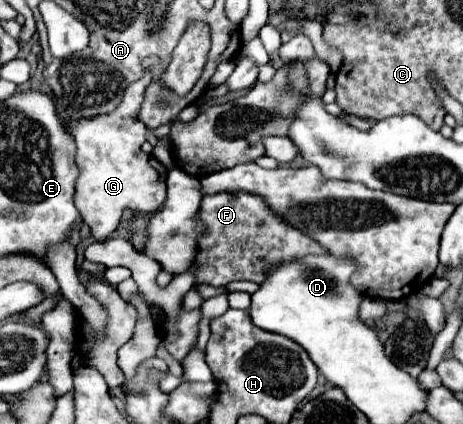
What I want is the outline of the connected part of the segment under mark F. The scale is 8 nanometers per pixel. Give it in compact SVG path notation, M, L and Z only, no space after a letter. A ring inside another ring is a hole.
M216 193L206 195L200 203L198 219L206 225L206 231L198 237L198 255L194 259L196 283L208 283L224 287L230 281L248 279L262 283L270 265L278 261L290 261L304 257L306 253L322 253L324 249L310 241L302 231L286 225L274 215L268 205L250 193Z

